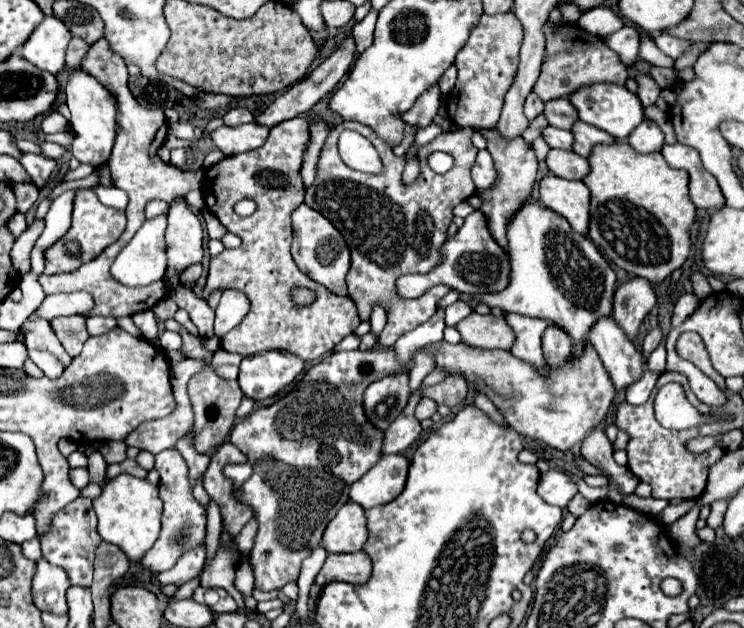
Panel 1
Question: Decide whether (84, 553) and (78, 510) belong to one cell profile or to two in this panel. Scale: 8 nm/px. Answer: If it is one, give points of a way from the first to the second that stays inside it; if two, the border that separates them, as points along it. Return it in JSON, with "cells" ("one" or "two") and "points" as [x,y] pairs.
{"cells":"one","points":[[74,533]]}

